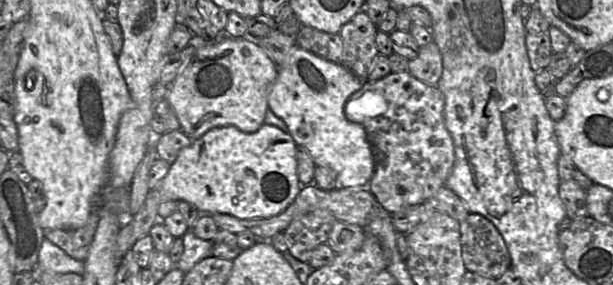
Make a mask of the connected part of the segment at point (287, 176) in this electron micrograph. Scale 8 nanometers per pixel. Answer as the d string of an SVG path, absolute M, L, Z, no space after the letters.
M263 124L254 133L242 132L235 126L216 127L193 140L179 152L167 175L150 190L139 212L123 221L117 237L117 267L135 242L149 234L151 227L158 222L158 207L162 202L184 200L193 204L201 213L229 214L239 219L269 218L285 210L303 186L297 176L296 146L289 133L268 124Z

